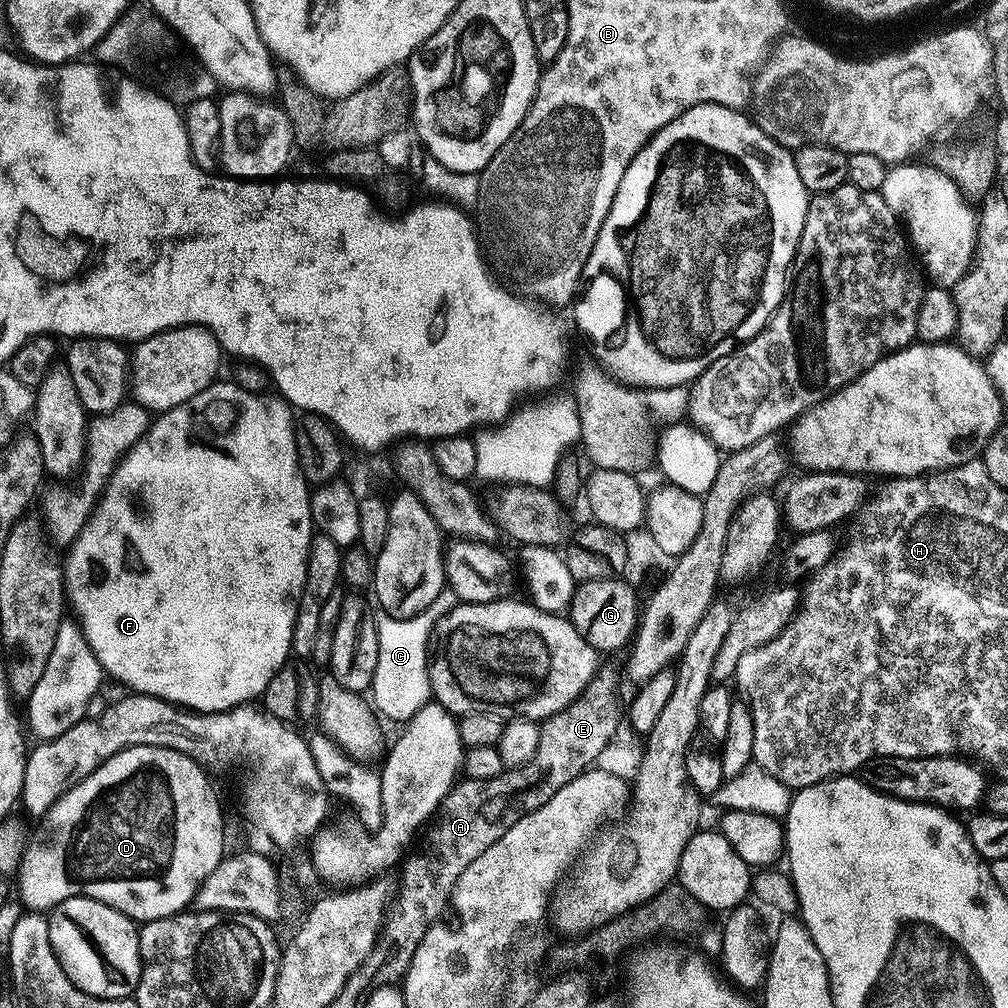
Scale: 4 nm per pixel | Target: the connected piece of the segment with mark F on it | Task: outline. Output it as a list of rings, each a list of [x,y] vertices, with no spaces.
[[[213,382],[206,390],[194,394],[186,402],[178,406],[169,408],[167,412],[161,412],[151,421],[148,433],[128,452],[128,455],[121,460],[120,464],[113,472],[111,480],[108,481],[108,487],[104,489],[99,500],[96,501],[96,507],[92,509],[92,517],[86,522],[86,526],[78,535],[76,541],[67,549],[63,557],[64,565],[64,586],[70,595],[71,601],[74,600],[74,606],[78,615],[81,627],[84,630],[84,636],[90,642],[94,654],[98,658],[100,667],[104,669],[109,677],[113,676],[120,684],[125,684],[125,689],[131,690],[136,694],[146,696],[157,696],[159,700],[167,700],[170,704],[175,704],[182,708],[187,708],[193,712],[225,712],[227,708],[237,708],[239,704],[247,704],[263,697],[266,686],[270,678],[282,667],[289,663],[288,656],[292,652],[292,631],[296,621],[296,611],[300,605],[300,599],[306,586],[306,566],[308,565],[308,551],[312,545],[314,535],[314,525],[312,523],[312,511],[310,510],[310,485],[304,480],[300,472],[298,454],[296,453],[294,412],[283,399],[264,401],[263,395],[255,392],[242,390],[235,382],[220,384]]]

